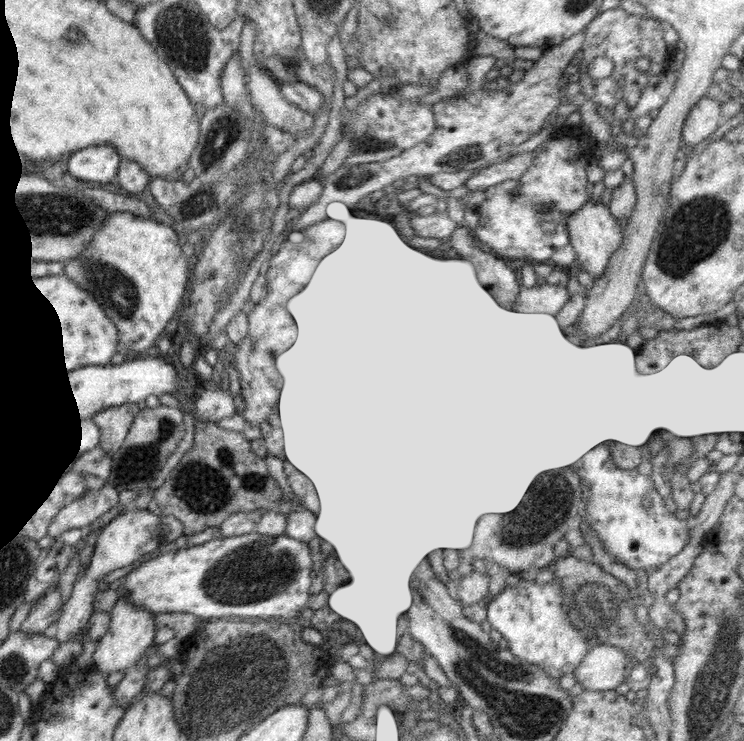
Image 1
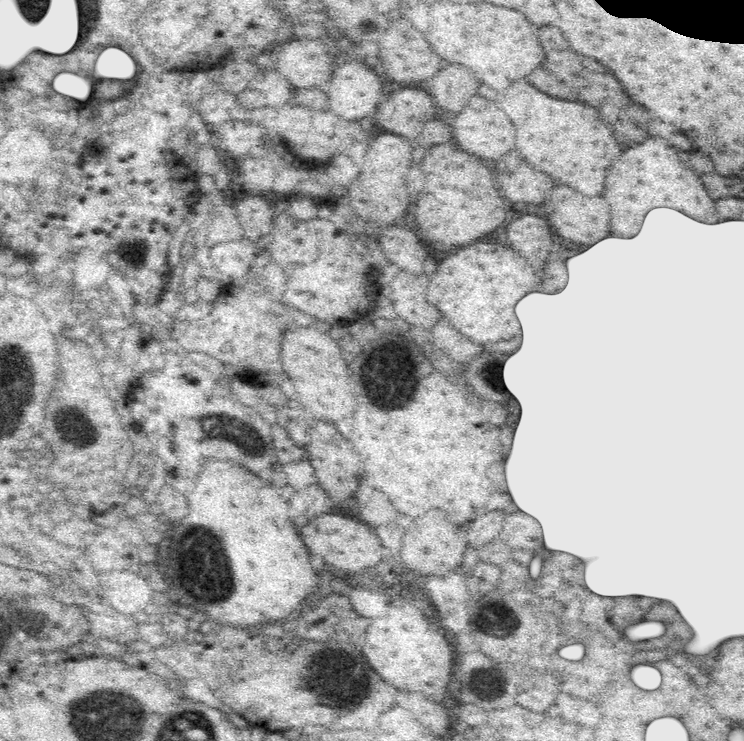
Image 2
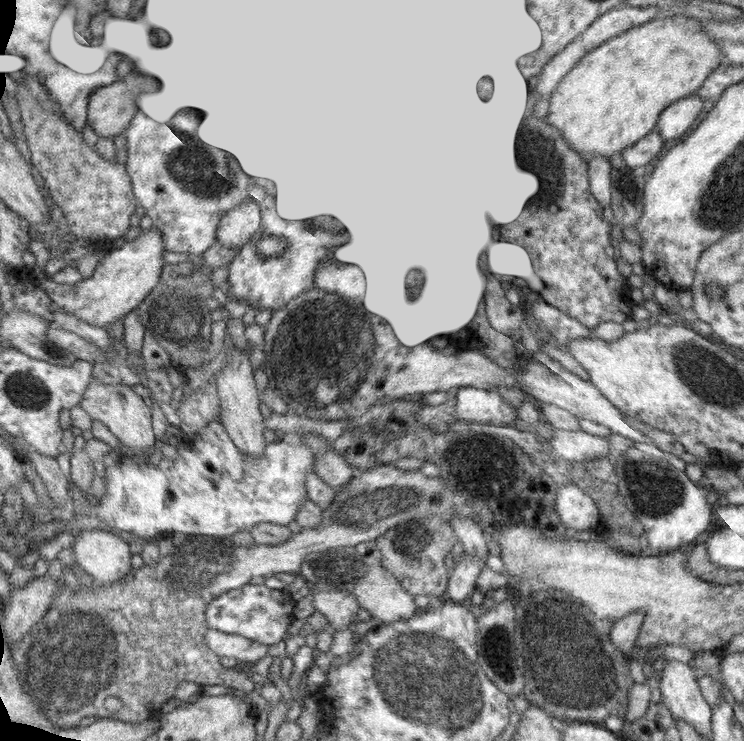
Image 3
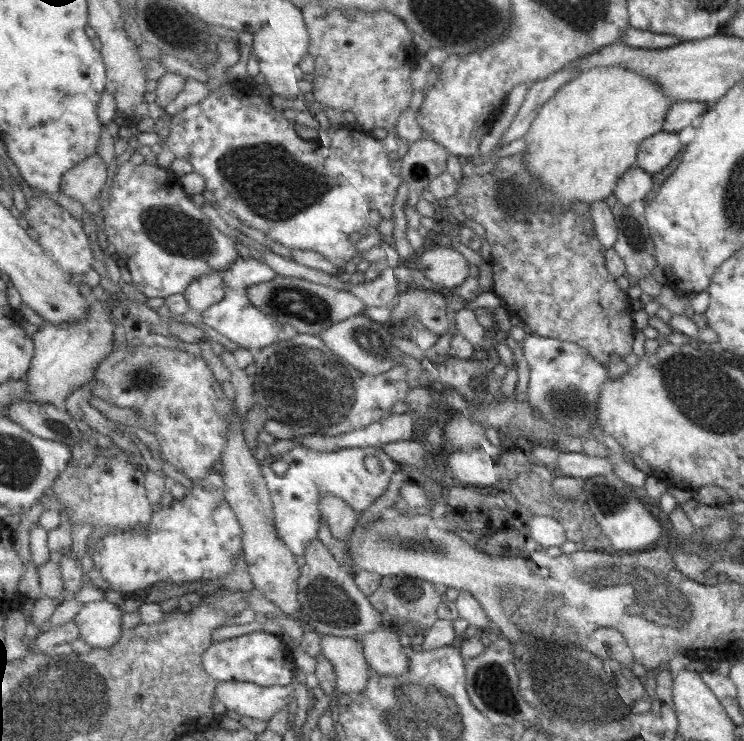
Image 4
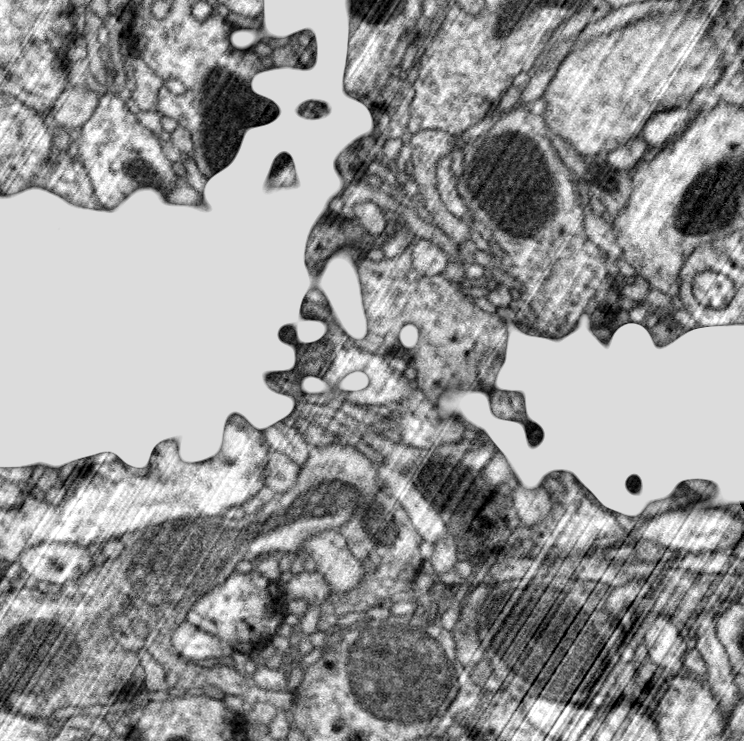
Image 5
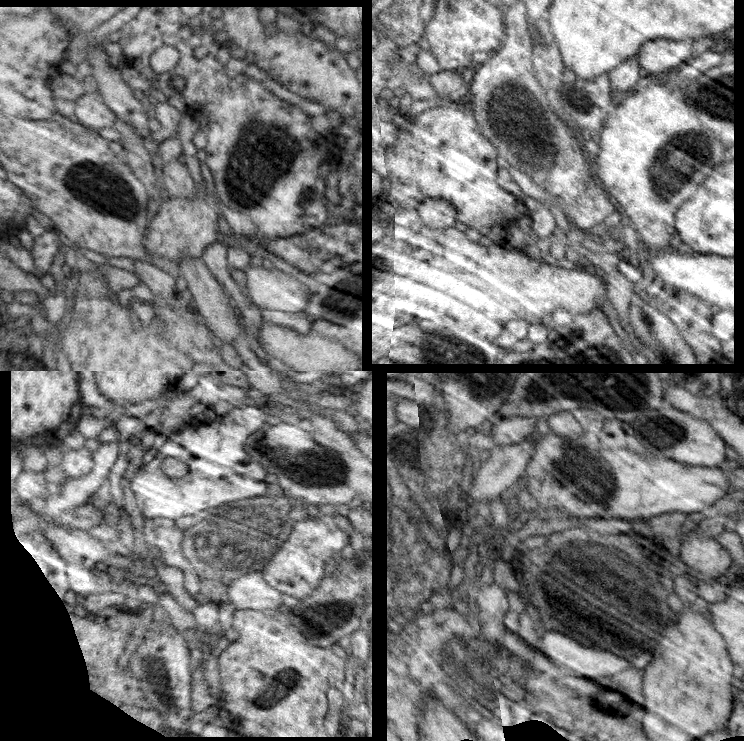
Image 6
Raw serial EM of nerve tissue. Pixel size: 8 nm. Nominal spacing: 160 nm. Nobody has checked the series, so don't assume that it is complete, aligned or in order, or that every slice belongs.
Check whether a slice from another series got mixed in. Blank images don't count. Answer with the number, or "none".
2

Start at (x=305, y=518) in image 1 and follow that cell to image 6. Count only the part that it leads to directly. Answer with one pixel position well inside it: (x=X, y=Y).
(x=507, y=431)

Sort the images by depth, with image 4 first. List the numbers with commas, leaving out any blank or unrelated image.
4, 3, 5, 6, 1

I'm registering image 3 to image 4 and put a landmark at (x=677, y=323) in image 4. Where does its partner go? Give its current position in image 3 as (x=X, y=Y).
(x=673, y=306)

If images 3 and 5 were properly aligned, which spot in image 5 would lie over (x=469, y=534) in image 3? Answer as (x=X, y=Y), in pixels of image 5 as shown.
(x=436, y=540)

